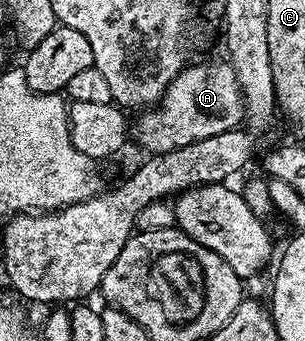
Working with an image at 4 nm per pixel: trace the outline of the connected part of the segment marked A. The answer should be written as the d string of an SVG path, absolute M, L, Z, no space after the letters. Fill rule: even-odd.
M228 61L196 63L185 66L171 81L161 100L142 110L137 123L135 119L135 139L137 135L146 152L174 151L183 145L215 137L215 133L227 133L242 126L246 118L245 102L233 66Z

